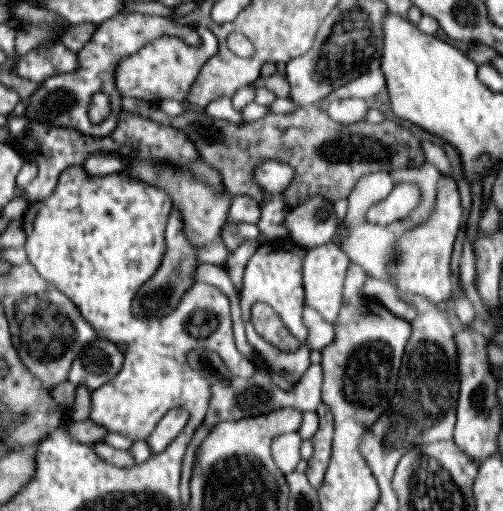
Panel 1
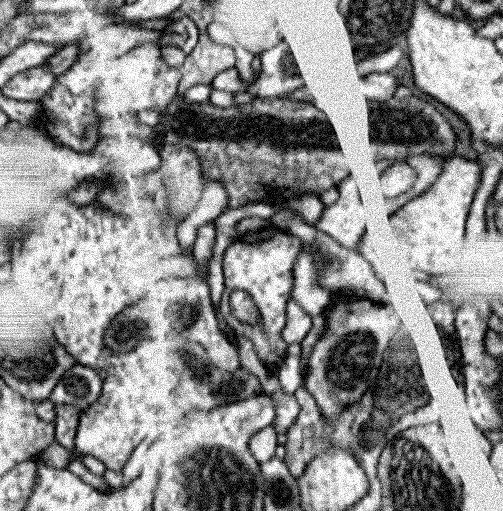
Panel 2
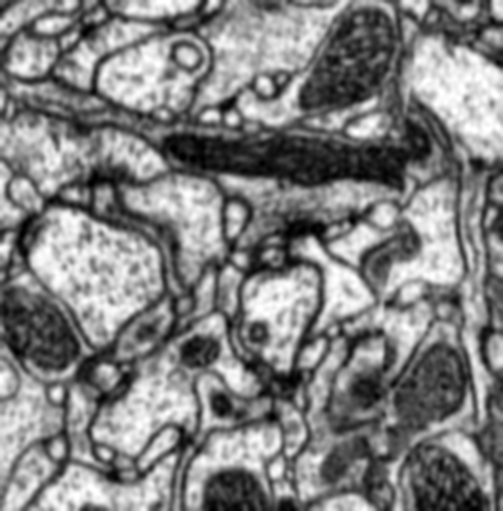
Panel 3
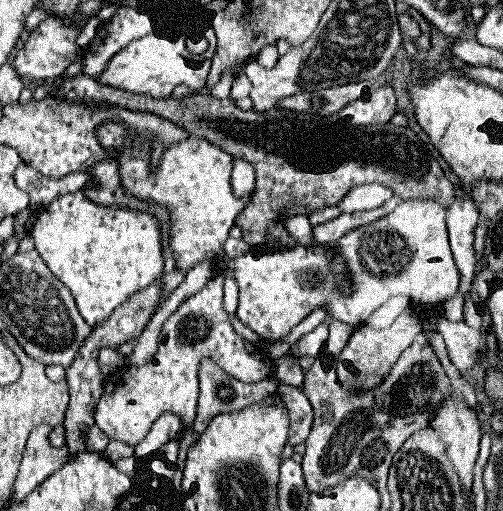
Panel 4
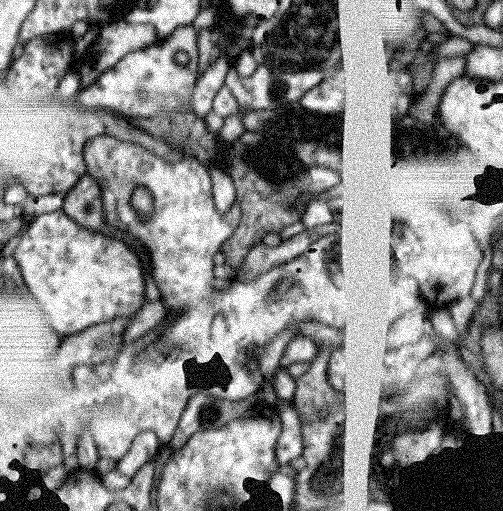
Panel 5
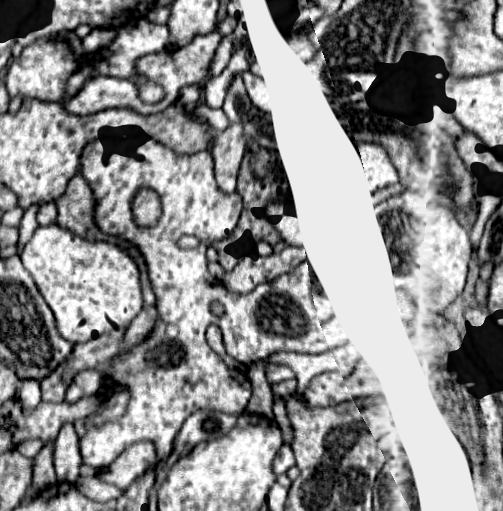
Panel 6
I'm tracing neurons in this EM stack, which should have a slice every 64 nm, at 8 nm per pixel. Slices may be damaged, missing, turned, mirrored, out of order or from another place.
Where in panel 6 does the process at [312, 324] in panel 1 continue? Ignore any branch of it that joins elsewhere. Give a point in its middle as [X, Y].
[274, 374]

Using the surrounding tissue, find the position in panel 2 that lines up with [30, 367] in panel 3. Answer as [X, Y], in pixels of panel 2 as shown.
[12, 379]

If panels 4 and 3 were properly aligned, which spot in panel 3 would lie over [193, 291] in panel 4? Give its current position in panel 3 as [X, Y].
[196, 319]

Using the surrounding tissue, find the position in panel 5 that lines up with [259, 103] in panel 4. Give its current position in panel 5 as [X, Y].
[236, 124]

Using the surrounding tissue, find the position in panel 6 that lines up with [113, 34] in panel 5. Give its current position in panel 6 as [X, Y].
[124, 36]

